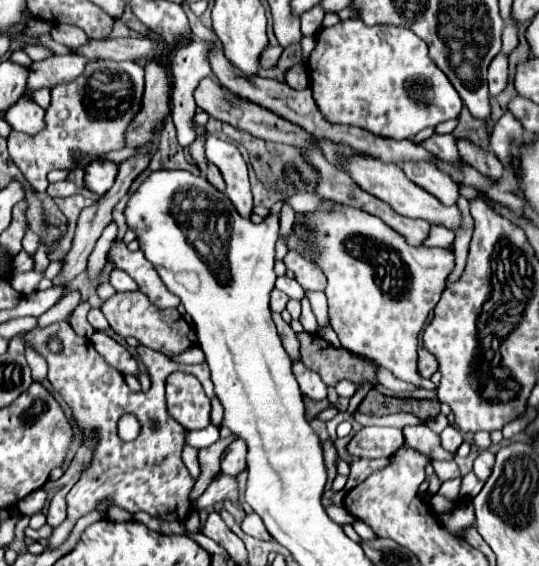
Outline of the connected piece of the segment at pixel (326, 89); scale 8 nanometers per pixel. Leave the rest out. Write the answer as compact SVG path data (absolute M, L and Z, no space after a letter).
M342 20L316 34L316 48L312 50L306 68L312 76L312 96L330 122L360 126L384 138L414 138L424 126L436 126L456 118L464 106L446 74L430 60L426 42L406 28L366 26L362 20Z

